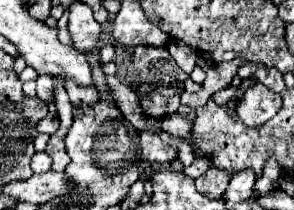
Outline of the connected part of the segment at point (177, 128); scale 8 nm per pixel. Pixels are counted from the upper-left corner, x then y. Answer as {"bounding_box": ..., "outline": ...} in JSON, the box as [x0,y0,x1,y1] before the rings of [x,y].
{"bounding_box":[162,113,190,141],"outline":[[[178,113],[164,117],[162,119],[162,129],[166,129],[170,135],[176,135],[176,137],[182,137],[182,139],[190,141],[190,123]]]}

